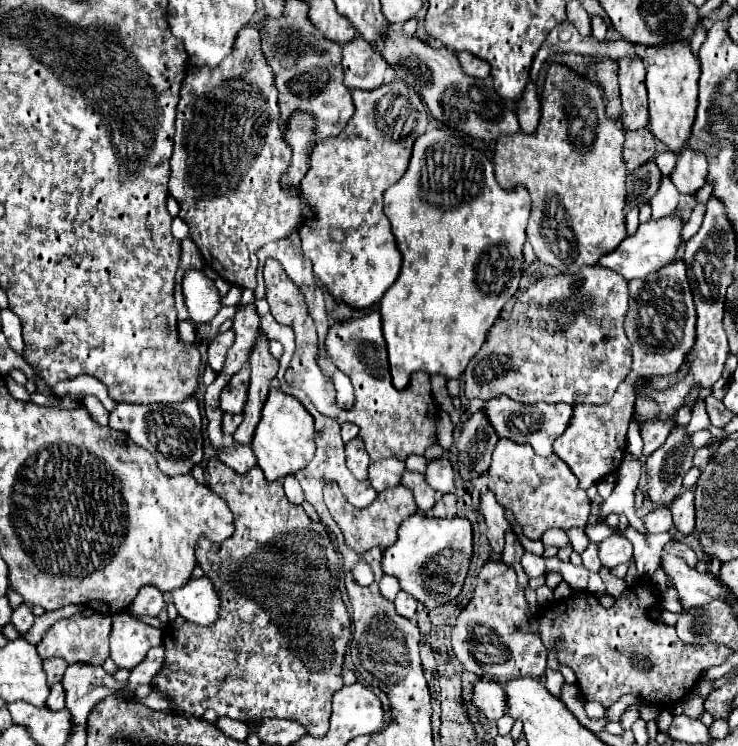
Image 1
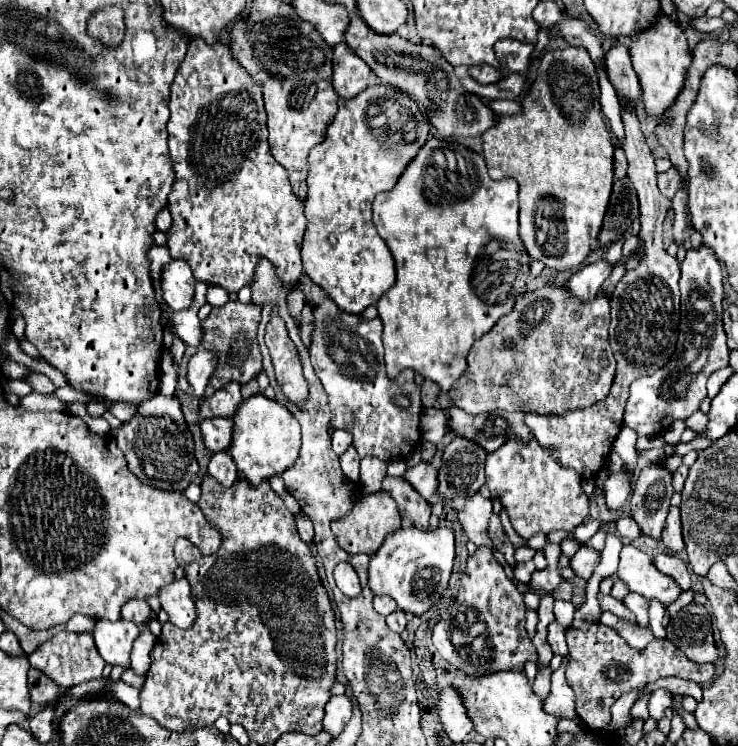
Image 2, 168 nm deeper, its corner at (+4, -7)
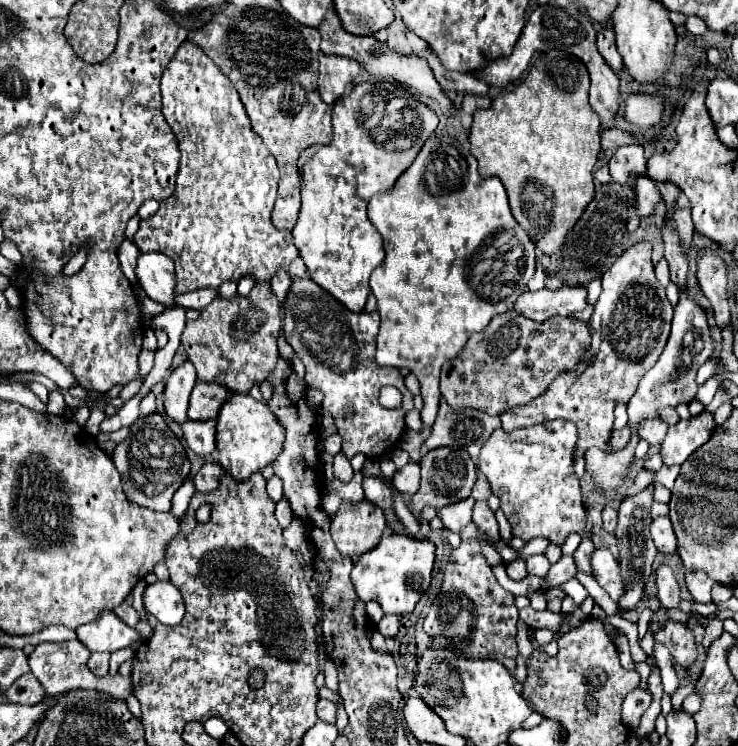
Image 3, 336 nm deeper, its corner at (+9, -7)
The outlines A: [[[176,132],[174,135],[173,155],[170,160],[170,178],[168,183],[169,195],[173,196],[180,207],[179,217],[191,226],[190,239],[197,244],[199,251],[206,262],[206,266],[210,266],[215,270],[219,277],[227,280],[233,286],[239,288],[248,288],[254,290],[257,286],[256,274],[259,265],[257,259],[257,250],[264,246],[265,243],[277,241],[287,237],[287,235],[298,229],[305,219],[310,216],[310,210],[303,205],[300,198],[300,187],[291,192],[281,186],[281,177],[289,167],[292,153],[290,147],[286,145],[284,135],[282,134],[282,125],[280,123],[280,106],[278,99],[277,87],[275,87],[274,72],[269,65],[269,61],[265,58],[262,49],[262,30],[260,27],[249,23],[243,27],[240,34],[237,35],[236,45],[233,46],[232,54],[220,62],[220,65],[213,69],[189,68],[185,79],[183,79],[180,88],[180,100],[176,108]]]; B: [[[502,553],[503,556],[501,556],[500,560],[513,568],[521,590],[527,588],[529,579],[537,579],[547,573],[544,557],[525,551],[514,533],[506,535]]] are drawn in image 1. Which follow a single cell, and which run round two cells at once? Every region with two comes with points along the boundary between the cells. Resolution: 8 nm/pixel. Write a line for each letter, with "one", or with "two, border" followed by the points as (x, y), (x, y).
A: one
B: two, border (526, 551), (519, 558), (519, 562), (524, 573), (530, 578)

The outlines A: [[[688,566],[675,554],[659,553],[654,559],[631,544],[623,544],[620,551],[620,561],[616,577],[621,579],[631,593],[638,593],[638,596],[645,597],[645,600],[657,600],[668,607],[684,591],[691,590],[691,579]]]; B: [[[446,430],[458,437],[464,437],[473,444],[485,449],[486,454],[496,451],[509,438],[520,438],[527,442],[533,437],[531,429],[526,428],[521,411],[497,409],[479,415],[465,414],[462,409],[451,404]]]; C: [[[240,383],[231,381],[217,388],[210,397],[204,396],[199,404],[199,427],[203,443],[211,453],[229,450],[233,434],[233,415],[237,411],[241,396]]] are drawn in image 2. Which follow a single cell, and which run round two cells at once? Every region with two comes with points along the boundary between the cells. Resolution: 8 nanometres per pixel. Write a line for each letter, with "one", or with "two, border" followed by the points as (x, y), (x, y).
A: two, border (653, 559), (654, 565), (681, 592)
B: one
C: two, border (231, 418), (214, 416), (201, 420)

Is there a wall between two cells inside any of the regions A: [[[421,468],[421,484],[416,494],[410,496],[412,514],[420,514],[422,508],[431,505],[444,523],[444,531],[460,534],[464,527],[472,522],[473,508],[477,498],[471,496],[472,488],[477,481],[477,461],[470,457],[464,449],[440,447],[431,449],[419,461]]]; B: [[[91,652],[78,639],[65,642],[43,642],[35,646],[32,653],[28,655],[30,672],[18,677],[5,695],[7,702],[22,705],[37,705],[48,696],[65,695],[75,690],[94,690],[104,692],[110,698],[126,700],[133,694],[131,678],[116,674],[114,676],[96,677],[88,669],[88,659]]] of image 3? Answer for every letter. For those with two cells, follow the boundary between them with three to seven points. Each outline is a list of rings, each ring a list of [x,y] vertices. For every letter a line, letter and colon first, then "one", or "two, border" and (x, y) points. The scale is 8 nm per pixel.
A: two, border (470, 496), (451, 504), (446, 504), (437, 510)
B: two, border (30, 671), (43, 686), (47, 694)

